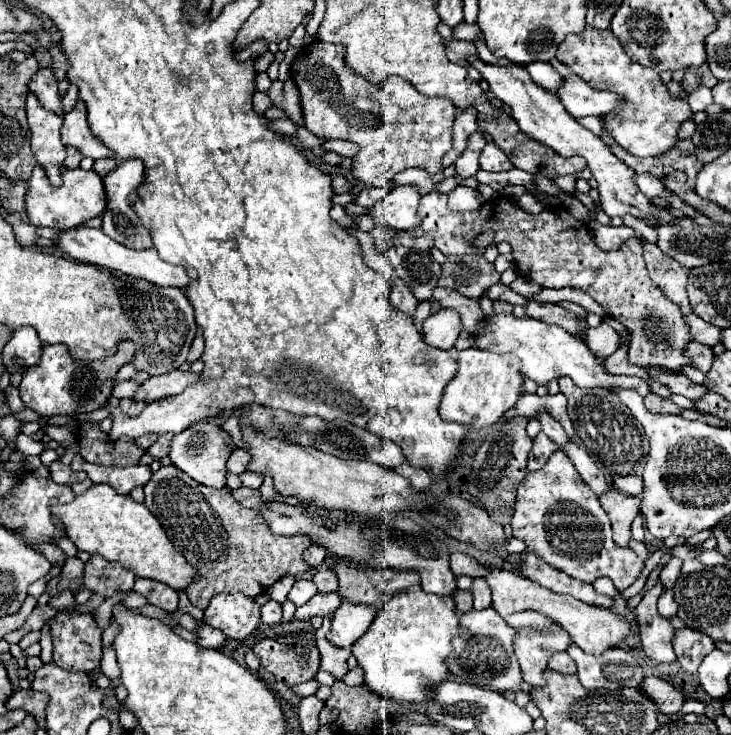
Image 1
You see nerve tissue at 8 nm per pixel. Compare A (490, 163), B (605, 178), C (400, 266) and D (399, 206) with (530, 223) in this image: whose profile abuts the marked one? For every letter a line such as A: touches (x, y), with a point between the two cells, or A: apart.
A: apart
B: apart
C: touches (407, 247)
D: touches (414, 225)

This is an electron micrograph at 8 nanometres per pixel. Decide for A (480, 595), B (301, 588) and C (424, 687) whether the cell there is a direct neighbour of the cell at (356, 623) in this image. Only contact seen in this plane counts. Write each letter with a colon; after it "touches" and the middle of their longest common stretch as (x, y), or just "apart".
A: apart
B: apart
C: touches (366, 629)

